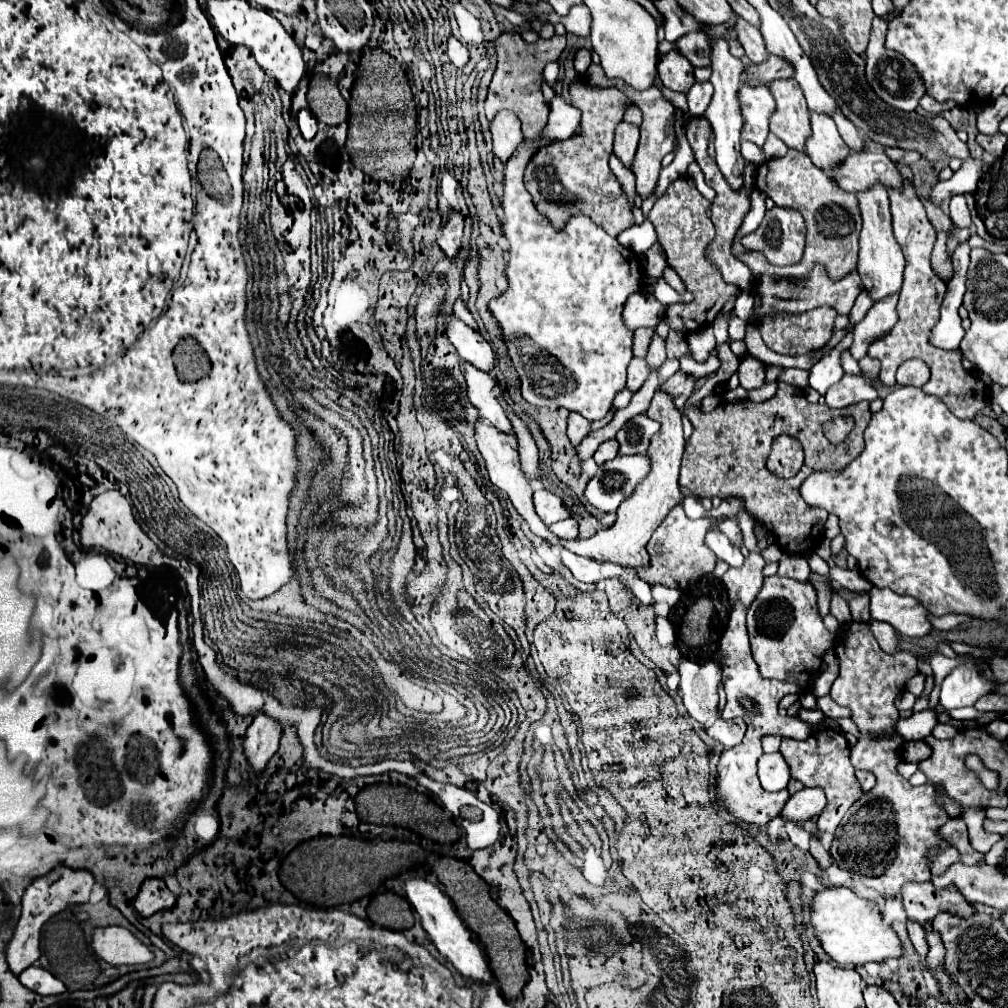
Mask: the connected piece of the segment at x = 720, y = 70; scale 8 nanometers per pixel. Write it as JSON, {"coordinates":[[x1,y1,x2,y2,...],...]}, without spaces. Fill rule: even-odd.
{"coordinates":[[710,36,710,46,712,46,712,78,710,82,714,84,714,98,710,106,704,112,704,118,710,120,714,128,714,146,716,146,716,162,726,180,730,182,732,188,740,188,744,178,744,158,740,154,740,130,742,130,742,114,740,114,740,100,738,100,738,90,740,90,740,74,744,72,744,64,740,58,734,58,728,48,728,40,724,36,712,38]]}

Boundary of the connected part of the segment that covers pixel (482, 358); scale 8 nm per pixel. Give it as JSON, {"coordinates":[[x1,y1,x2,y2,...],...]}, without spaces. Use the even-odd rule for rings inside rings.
{"coordinates":[[456,316,448,318,446,332,464,362,472,364,474,368,478,368,486,374,492,374,492,370,496,366,496,354,494,354,492,346,478,332,474,332,470,326,466,326]]}

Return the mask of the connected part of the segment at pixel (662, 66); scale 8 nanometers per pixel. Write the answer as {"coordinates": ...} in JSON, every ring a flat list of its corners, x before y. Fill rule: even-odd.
{"coordinates":[[672,50,658,60,658,76,662,84,676,92,686,92,696,82,694,66,678,50]]}

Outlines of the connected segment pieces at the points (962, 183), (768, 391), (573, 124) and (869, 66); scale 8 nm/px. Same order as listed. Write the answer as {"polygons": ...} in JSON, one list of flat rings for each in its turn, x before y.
{"polygons":[[[972,156,966,158,966,160,962,162,960,170,956,170,950,180,938,182,938,184,934,186,930,200,932,200,934,204,940,204,942,200,952,198,952,196,956,196,956,194,960,194,960,192,964,192,964,194,974,192,978,180,980,180,980,174,982,174,982,170,984,170,984,166,986,166,986,162,980,160,980,158,972,158]],[[764,384,764,386,748,392,748,398,754,402,764,402,776,394,776,388,778,388,778,384]],[[556,96,550,104,550,116,544,134,540,134,538,140,522,140,506,164,502,208,506,216,504,234,510,242,510,260,506,270,510,288,500,298,490,302,490,312,502,326,508,352,522,380,522,396,526,402,546,408,568,408,570,412,580,412,588,420,600,420,612,408,614,396,626,386,626,368,634,358,634,330,626,328,622,310,630,294,642,292,648,276,644,276,638,256,634,258,632,250,628,248,624,256,624,246,588,216,574,216,564,232,558,232,550,220,538,214,530,192,524,188,524,170,530,158,544,146,572,138,578,126,578,108,566,104,562,96]],[[876,16,872,22,870,44,866,48,866,80,886,104,890,104,892,108,904,110,904,112,914,112,918,108,920,98,926,94,924,80,916,72,916,68,910,62,906,62,904,56,900,56,894,50,888,50,884,46,886,32,888,32,888,22,884,18]]]}

